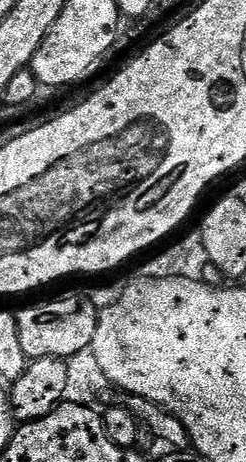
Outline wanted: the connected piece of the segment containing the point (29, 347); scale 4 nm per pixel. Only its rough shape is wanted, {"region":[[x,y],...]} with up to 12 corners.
{"region":[[50,299],[17,312],[27,360],[94,345],[99,304]]}

